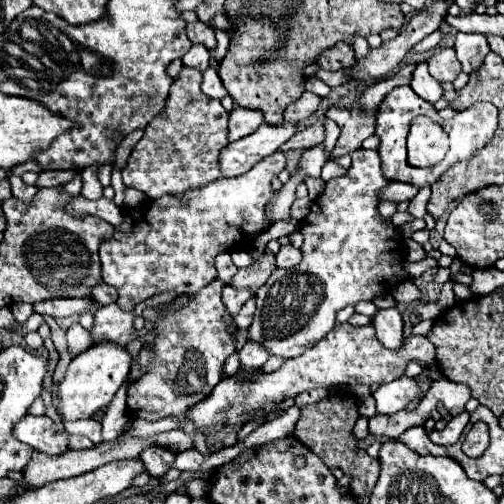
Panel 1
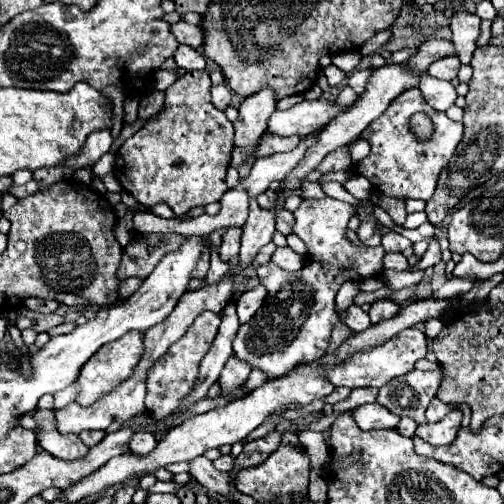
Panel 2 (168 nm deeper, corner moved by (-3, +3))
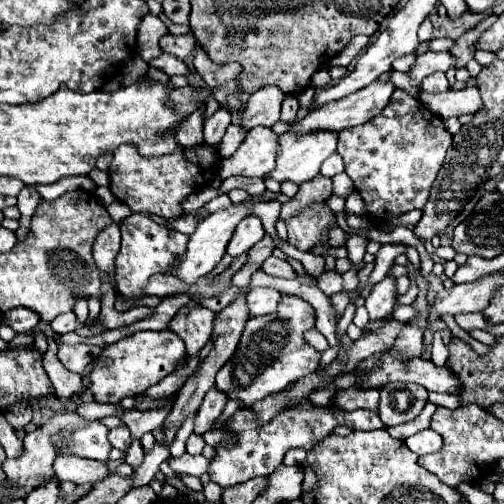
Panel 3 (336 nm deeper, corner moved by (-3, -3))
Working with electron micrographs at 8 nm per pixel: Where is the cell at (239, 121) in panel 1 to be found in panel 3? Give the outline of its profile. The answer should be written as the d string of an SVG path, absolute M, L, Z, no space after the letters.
M265 86L253 92L243 110L243 128L251 130L255 126L273 126L279 120L283 98L285 94L275 86Z

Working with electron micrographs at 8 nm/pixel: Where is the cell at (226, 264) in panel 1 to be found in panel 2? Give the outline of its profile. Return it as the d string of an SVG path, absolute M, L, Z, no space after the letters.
M227 228L227 234L223 236L223 242L219 248L219 258L223 262L239 254L239 240L241 240L241 228Z

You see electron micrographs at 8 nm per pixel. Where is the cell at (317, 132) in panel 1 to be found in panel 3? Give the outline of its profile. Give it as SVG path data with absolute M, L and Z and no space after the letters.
M255 126L249 130L247 138L241 142L235 154L223 160L223 166L219 166L219 176L223 180L229 176L265 178L275 168L275 158L277 134L271 128Z

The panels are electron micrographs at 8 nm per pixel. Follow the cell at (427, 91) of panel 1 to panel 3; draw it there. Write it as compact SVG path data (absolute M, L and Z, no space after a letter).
M465 88L465 90L447 90L439 94L427 94L421 92L419 100L423 106L427 106L435 116L449 118L449 116L463 116L463 114L475 114L483 108L481 96L477 88Z

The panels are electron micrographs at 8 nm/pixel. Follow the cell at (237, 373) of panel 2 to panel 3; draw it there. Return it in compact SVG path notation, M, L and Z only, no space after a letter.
M211 388L211 390L207 392L203 404L201 404L199 410L197 410L193 432L195 432L195 434L205 434L207 426L211 426L211 422L217 420L217 416L223 412L225 404L227 404L227 396L221 394L221 392L217 392L215 388Z

